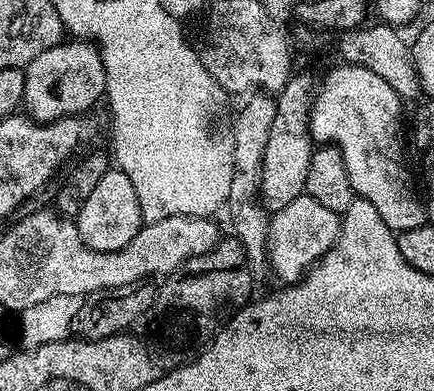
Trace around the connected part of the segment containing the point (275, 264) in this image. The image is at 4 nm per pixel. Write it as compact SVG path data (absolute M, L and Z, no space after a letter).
M300 196L292 199L288 207L280 207L269 218L266 226L266 259L279 282L297 283L305 277L314 262L319 261L338 240L339 214L328 211L316 199Z

